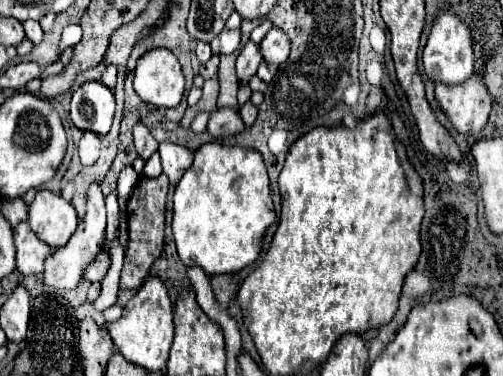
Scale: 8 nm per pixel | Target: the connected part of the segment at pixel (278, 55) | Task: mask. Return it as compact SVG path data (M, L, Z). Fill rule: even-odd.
M271 28L271 32L263 38L263 42L259 44L261 46L261 54L263 54L263 60L269 64L269 66L279 66L287 60L289 56L289 38L285 34L281 34L279 28Z

